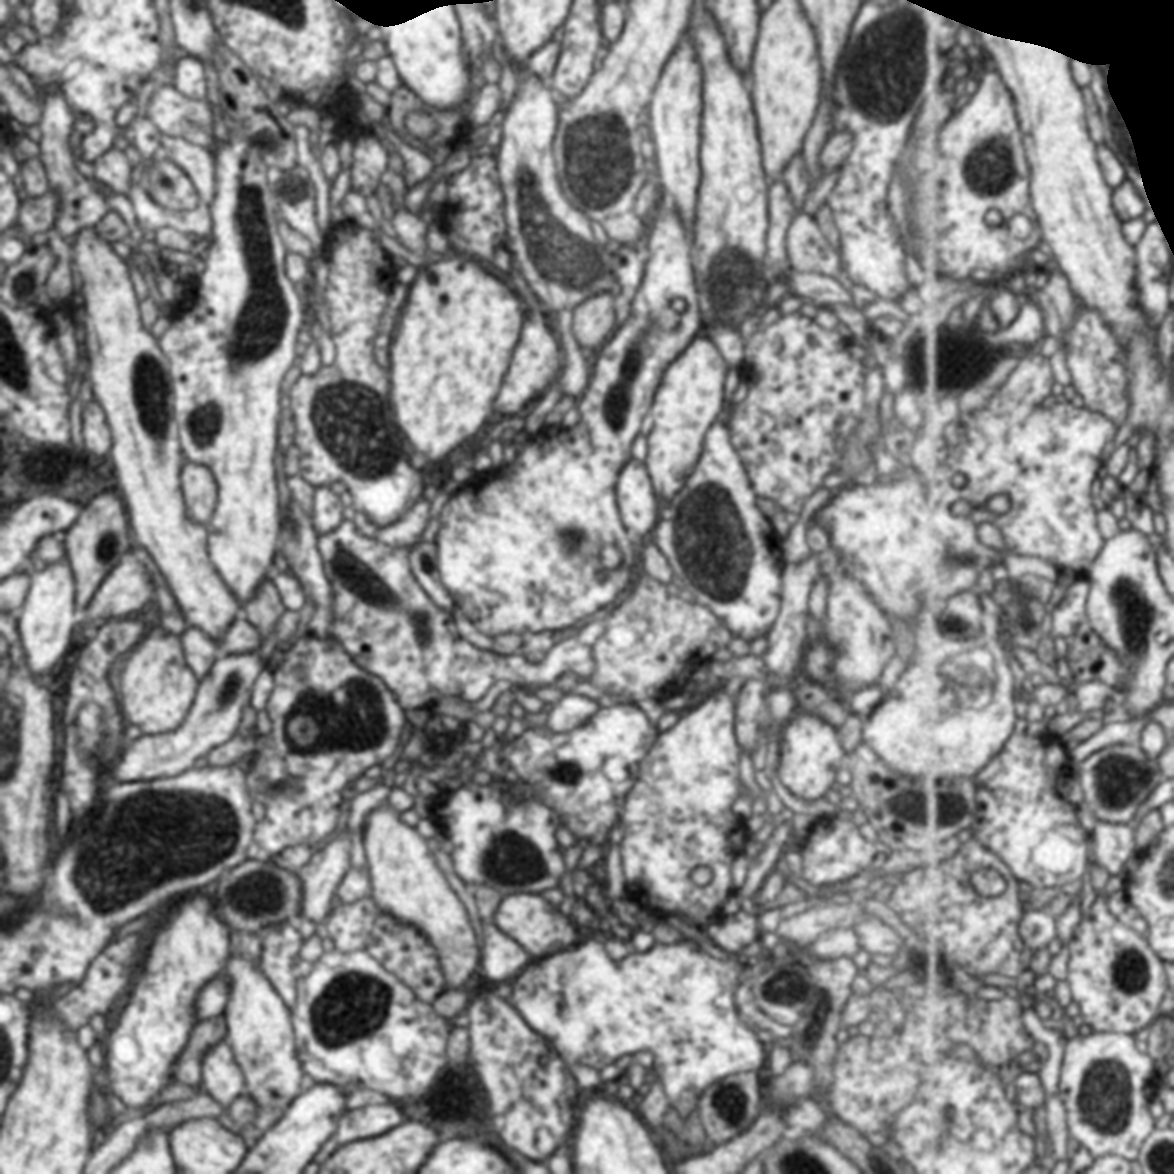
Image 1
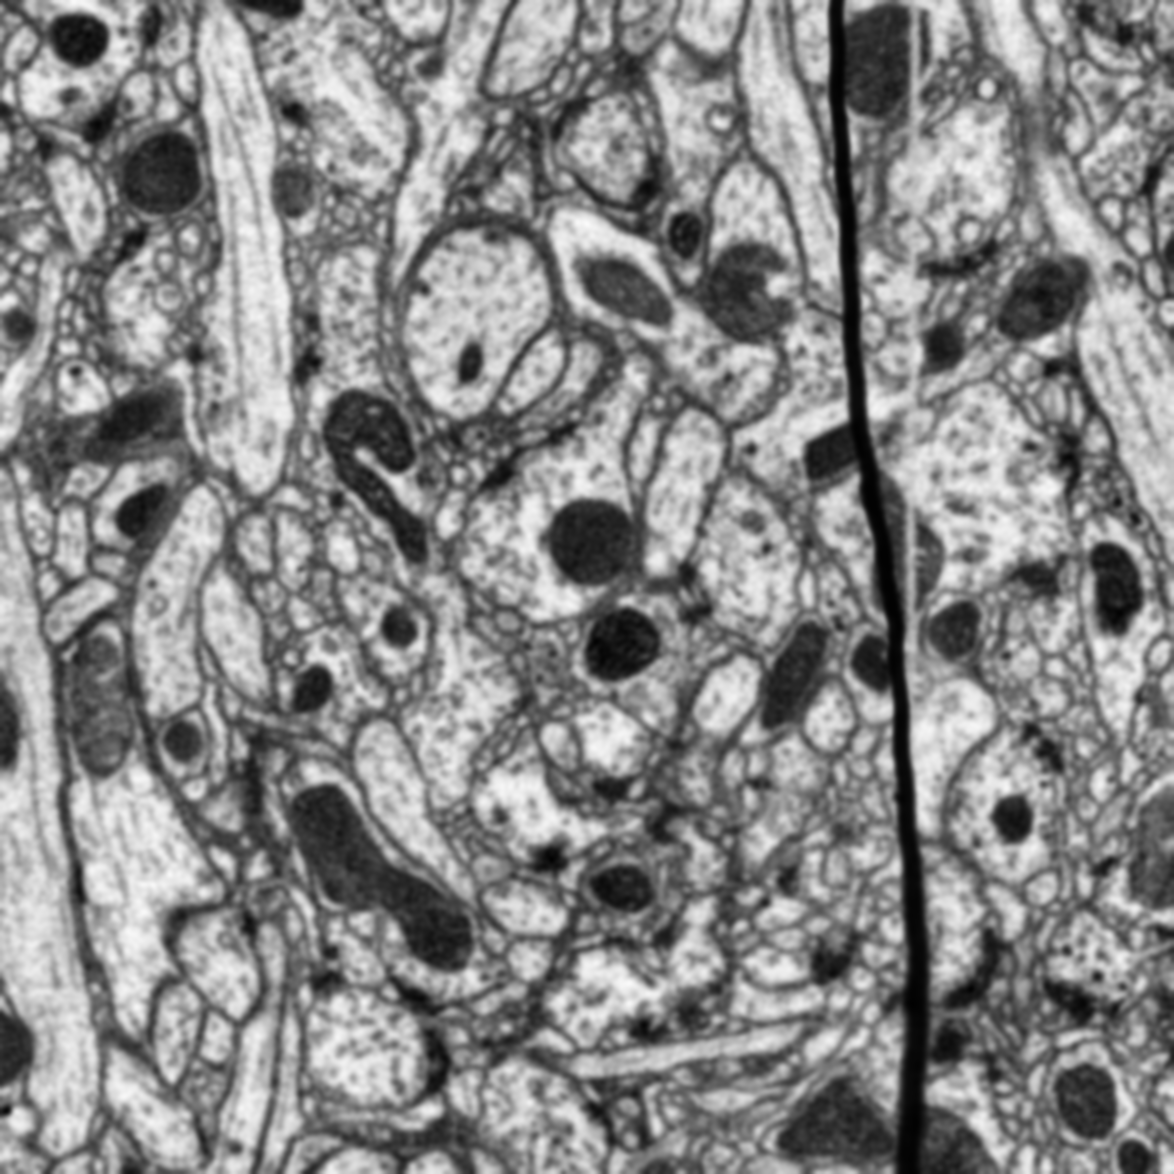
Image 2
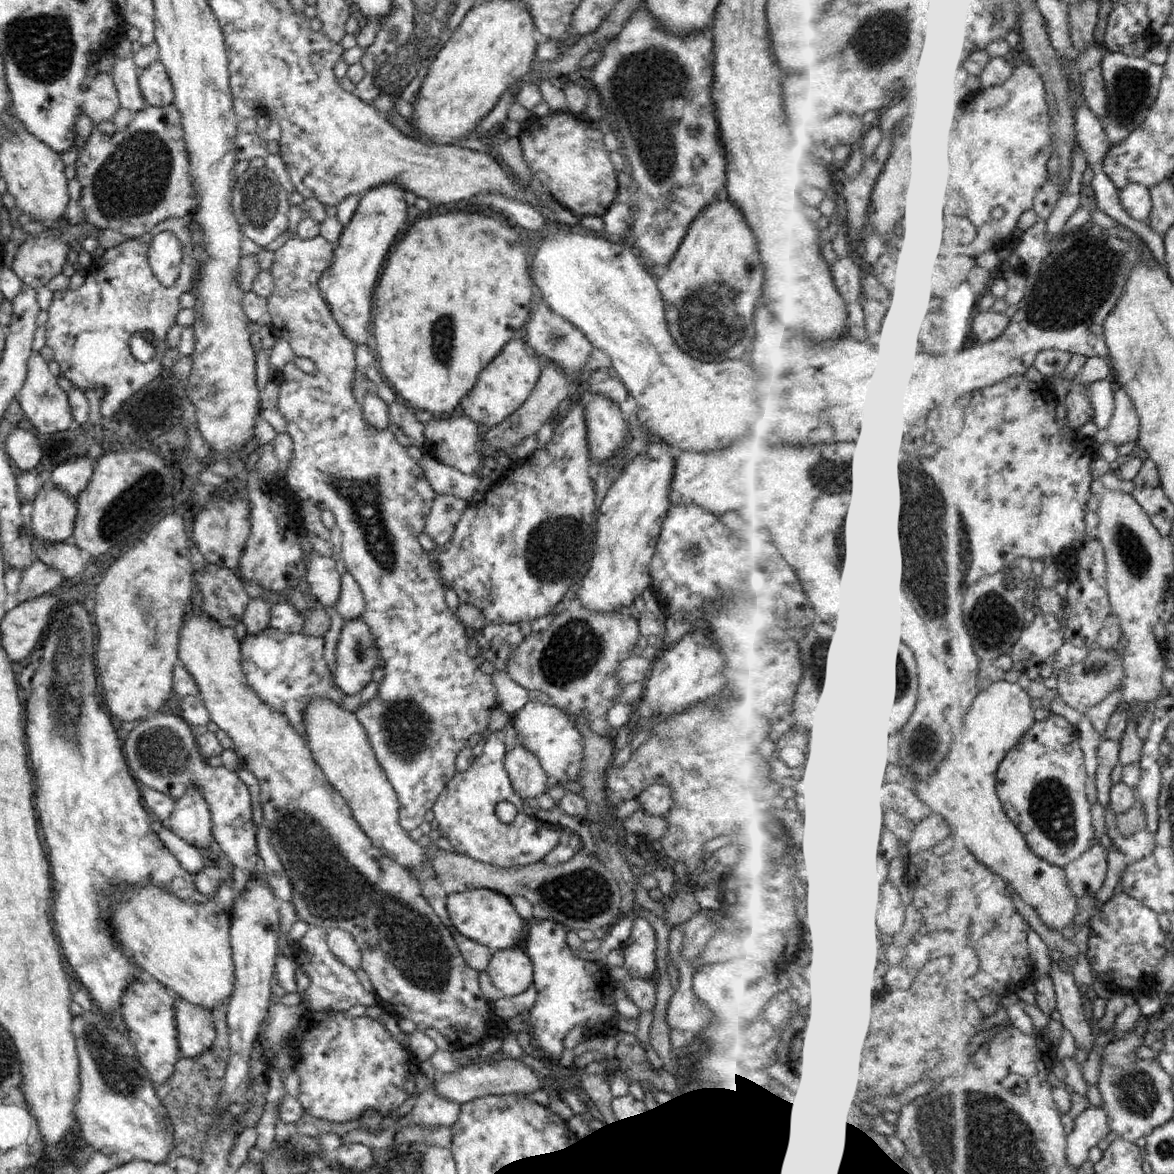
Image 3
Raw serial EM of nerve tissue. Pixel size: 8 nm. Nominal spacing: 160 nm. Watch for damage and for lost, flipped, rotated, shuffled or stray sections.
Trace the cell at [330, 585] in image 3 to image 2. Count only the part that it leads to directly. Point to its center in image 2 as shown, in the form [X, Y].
[343, 553]

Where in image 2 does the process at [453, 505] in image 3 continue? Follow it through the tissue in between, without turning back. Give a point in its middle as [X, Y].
[449, 522]

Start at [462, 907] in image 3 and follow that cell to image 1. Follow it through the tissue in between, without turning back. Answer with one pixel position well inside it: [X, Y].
[538, 926]

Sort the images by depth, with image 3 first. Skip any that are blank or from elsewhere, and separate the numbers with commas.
3, 2, 1

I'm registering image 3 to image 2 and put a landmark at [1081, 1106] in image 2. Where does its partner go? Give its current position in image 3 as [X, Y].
[1128, 1097]

